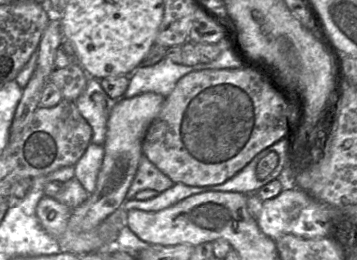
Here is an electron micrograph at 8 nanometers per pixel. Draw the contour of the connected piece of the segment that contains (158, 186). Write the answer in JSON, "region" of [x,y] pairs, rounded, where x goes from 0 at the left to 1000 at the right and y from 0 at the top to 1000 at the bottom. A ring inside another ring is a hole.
{"region":[[[398,596],[381,673],[361,719],[353,765],[370,765],[398,731],[426,727],[445,742],[479,723],[487,700]]]}

